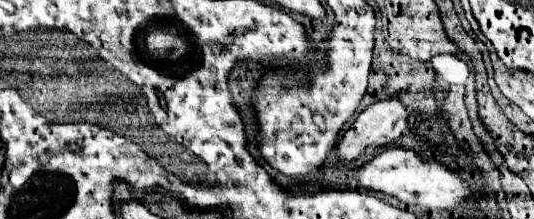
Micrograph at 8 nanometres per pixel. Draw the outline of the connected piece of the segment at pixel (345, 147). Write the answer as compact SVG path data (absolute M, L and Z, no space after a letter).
M397 99L373 103L361 111L355 123L345 131L337 147L337 157L345 163L351 163L367 149L395 143L405 127L407 109Z

